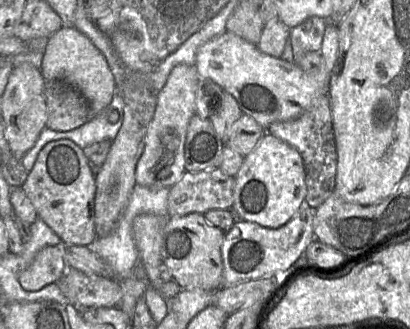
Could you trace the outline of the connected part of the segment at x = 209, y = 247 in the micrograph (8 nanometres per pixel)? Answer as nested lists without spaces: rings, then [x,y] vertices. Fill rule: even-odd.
[[[190,213],[183,216],[169,216],[162,232],[160,253],[173,279],[181,289],[216,291],[222,284],[223,261],[221,246],[225,230],[210,223],[204,214]]]

